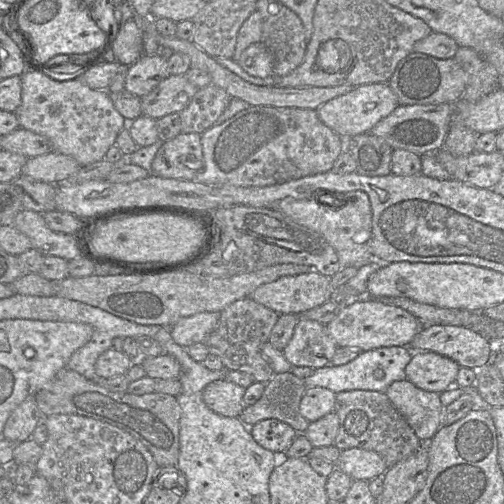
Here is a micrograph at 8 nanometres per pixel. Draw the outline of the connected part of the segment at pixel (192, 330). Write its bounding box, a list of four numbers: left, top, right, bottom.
[170,312,220,348]

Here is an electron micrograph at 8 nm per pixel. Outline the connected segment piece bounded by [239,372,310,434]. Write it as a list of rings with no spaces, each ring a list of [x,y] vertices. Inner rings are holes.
[[[292,372],[274,374],[266,383],[261,398],[246,407],[239,418],[248,427],[275,418],[289,424],[299,434],[304,433],[309,421],[300,413],[300,402],[305,393],[304,380]]]

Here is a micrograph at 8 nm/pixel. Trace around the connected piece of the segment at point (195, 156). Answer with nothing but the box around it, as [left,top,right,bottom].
[152,133,204,180]

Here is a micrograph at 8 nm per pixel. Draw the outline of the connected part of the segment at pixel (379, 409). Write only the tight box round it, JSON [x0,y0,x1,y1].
[334,391,423,468]

